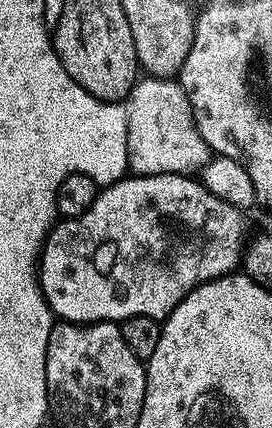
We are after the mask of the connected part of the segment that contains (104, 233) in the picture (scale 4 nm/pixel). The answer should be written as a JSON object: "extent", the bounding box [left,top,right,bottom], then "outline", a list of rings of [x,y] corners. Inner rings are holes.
{"extent":[40,173,244,323],"outline":[[[185,173],[139,177],[127,175],[105,186],[84,215],[55,224],[40,254],[42,294],[55,318],[75,323],[121,323],[136,315],[165,321],[196,287],[239,268],[244,254],[243,210],[210,192],[201,180]]]}

